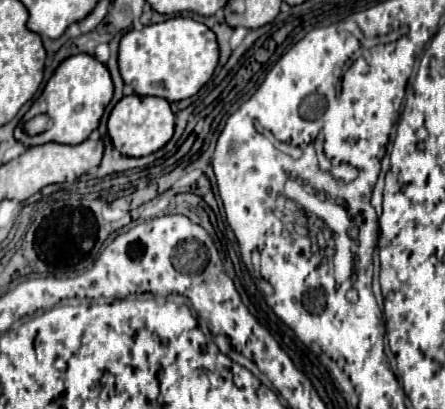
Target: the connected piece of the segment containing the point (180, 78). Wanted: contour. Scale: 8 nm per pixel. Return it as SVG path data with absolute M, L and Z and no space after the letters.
M171 18L143 30L129 30L119 42L119 74L137 96L159 96L169 102L191 98L213 76L219 60L215 34L191 18Z

